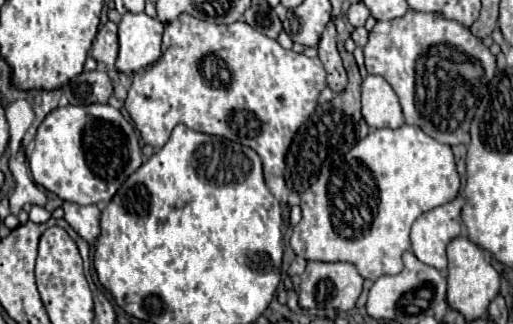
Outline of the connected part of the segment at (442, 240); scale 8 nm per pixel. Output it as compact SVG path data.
M457 197L445 205L439 205L427 213L423 213L411 229L411 251L413 255L425 263L435 267L437 271L447 271L447 243L461 233L461 209L465 199Z

